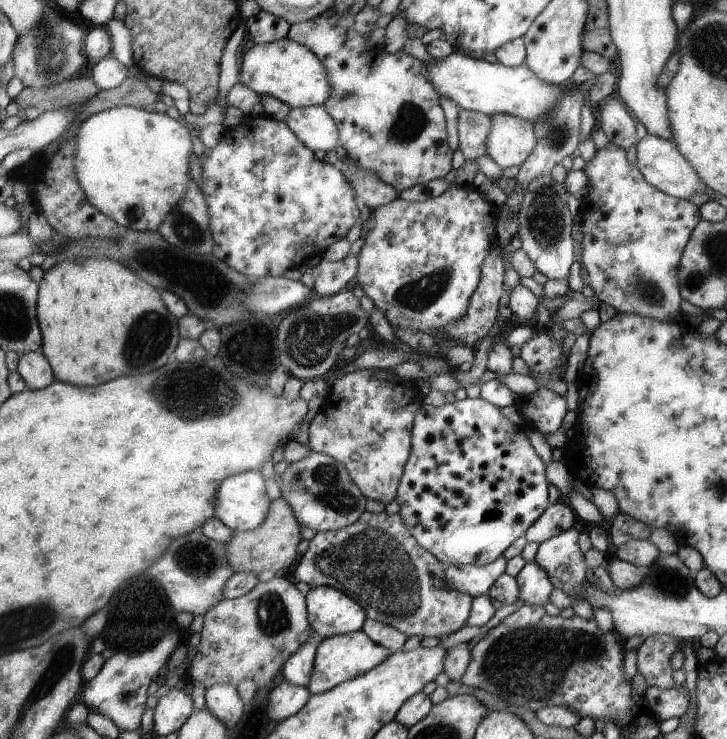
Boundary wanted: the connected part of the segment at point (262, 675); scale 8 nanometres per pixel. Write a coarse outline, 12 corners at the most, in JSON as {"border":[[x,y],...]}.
{"border":[[258,581],[204,615],[189,680],[268,684],[308,636],[306,598]]}

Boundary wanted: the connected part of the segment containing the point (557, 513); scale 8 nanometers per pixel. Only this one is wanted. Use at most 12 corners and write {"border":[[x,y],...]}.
{"border":[[550,504],[525,532],[529,542],[545,540],[572,528],[573,508]]}

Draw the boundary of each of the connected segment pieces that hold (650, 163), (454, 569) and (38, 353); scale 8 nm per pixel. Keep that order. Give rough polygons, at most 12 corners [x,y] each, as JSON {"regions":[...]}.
{"regions":[[[648,133],[636,166],[654,187],[689,200],[710,194],[671,140]],[[498,556],[485,565],[445,568],[448,588],[468,596],[487,593],[505,572]],[[41,349],[19,356],[17,371],[30,390],[55,381]]]}

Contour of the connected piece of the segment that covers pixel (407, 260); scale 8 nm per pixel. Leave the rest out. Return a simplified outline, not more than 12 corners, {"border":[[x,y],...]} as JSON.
{"border":[[454,182],[364,210],[355,277],[393,328],[466,314],[496,210]]}

